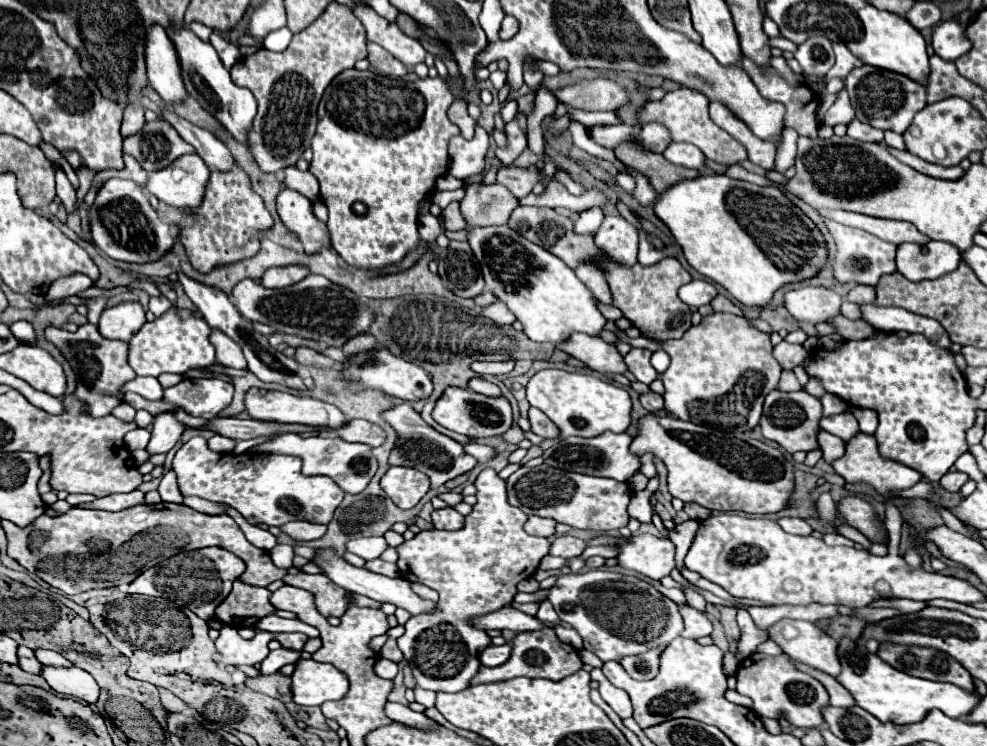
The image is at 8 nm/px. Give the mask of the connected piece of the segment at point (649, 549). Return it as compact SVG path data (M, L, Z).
M637 535L629 543L617 545L621 549L617 561L621 567L637 571L651 579L661 579L675 567L675 545L663 537Z

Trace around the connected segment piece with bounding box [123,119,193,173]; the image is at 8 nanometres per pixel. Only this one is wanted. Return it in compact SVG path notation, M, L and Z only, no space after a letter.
M155 119L145 123L135 135L125 137L123 151L133 155L145 171L159 171L173 163L177 157L193 153L189 145L167 121Z

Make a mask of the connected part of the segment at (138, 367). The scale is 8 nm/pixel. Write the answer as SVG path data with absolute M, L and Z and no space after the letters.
M169 309L163 317L155 319L153 323L145 323L137 337L129 341L131 349L129 365L137 375L153 375L159 377L161 373L185 373L195 367L211 365L215 361L215 349L209 341L211 329L203 319L193 317L187 309Z

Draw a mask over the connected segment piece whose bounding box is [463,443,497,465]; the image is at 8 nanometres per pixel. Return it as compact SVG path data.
M467 443L467 445L463 445L463 449L465 449L465 453L473 455L479 465L485 465L489 459L493 459L497 455L495 449L487 447L487 445L477 445L477 443Z

